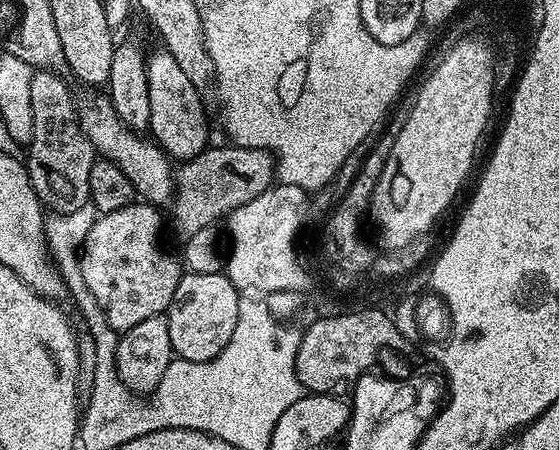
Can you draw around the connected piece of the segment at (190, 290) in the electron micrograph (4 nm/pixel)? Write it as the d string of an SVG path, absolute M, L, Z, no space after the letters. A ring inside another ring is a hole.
M186 272L178 279L176 294L165 313L168 334L174 347L174 356L179 360L208 362L228 346L232 330L236 330L238 317L239 289L235 288L229 276L216 274L196 274Z

